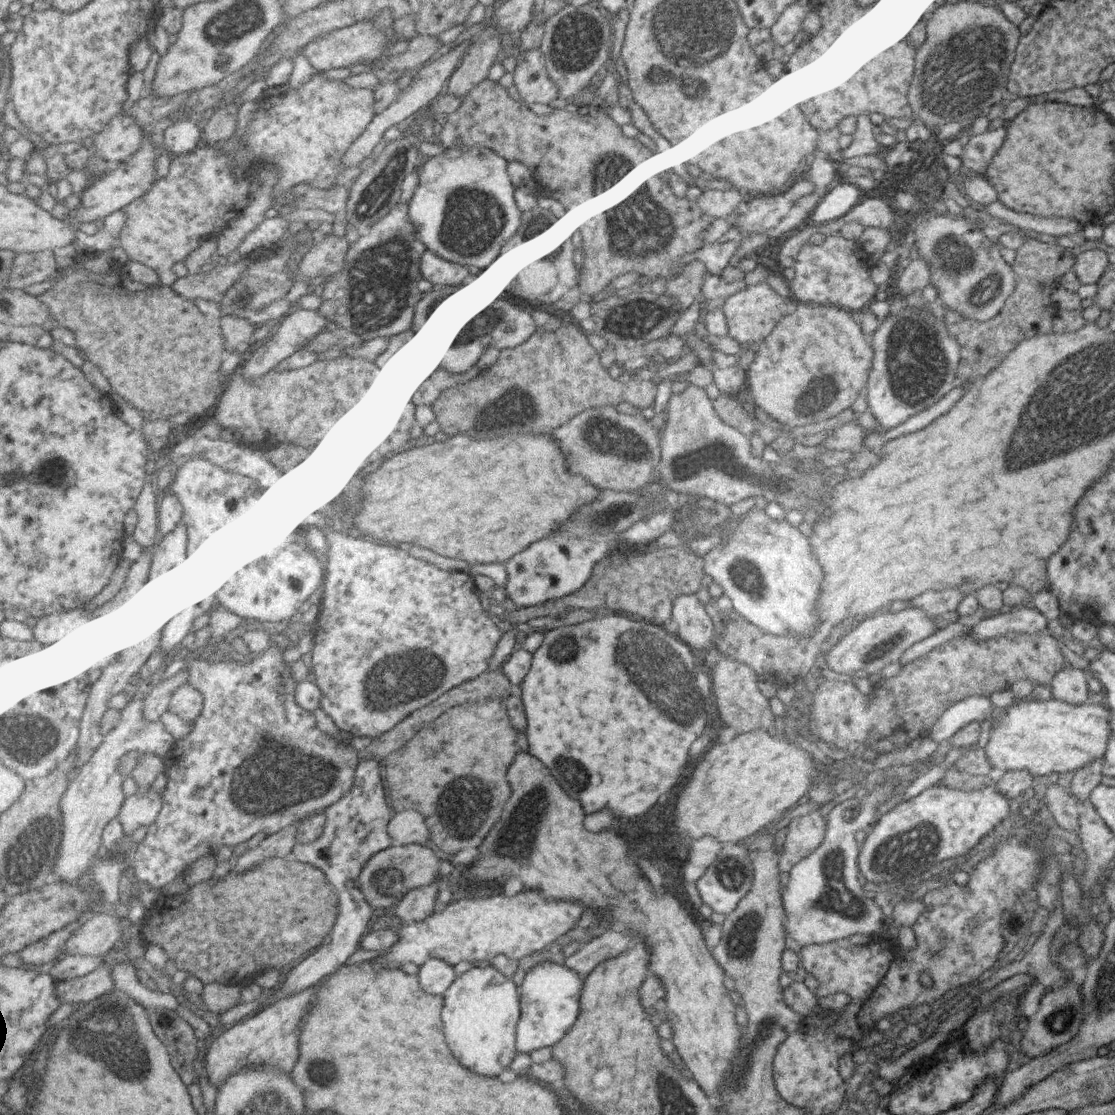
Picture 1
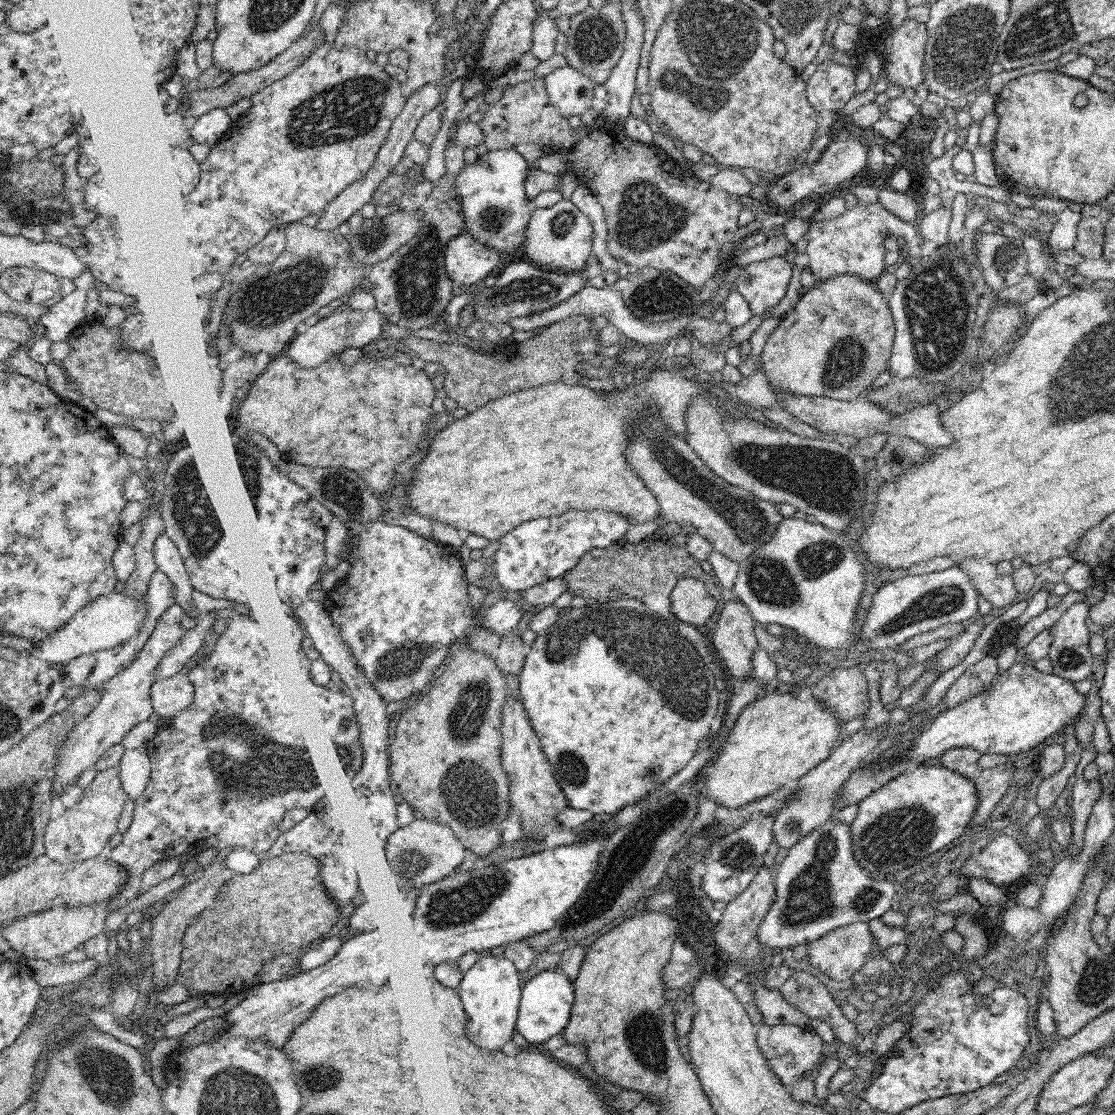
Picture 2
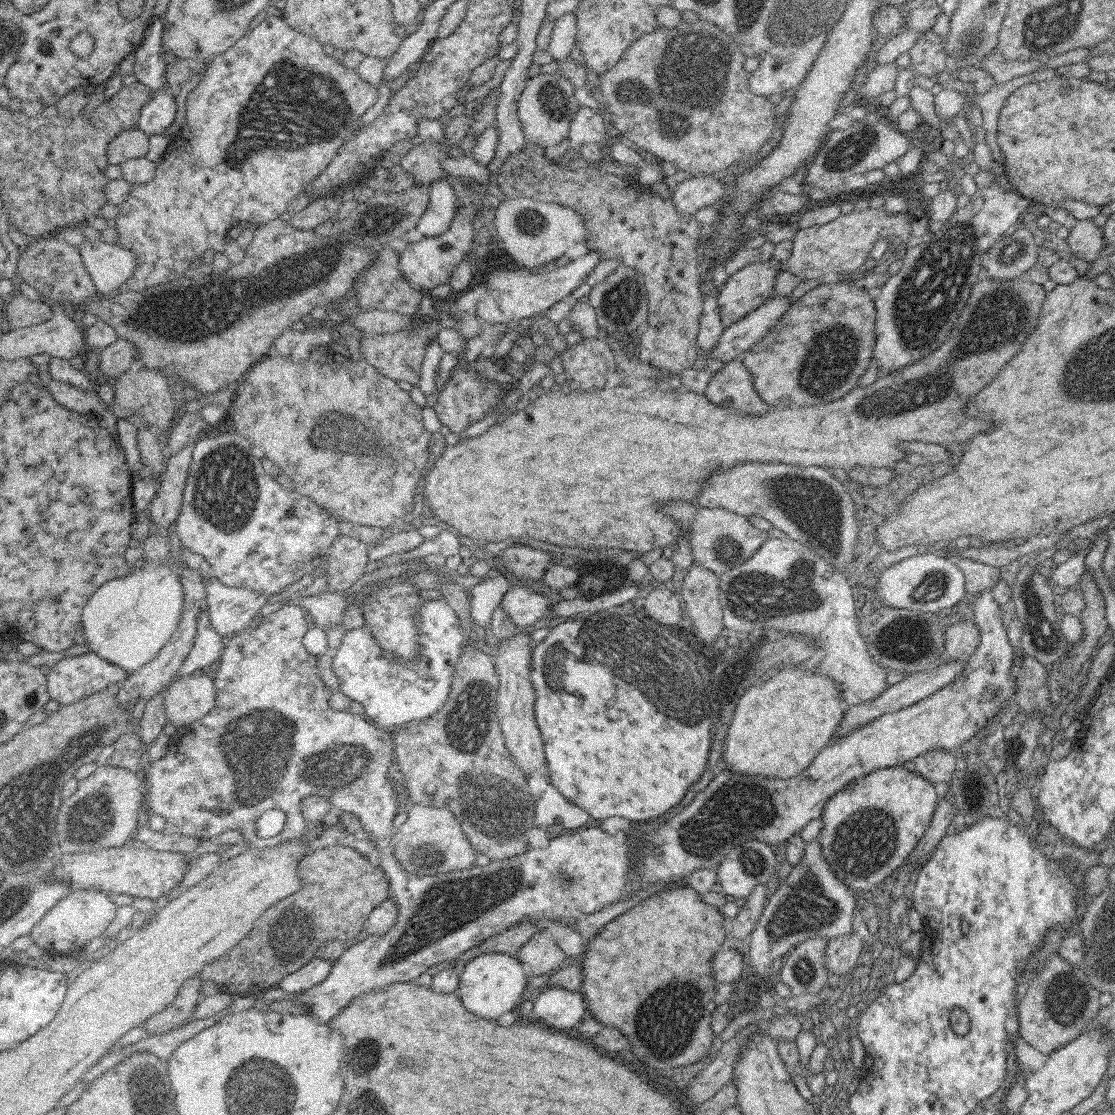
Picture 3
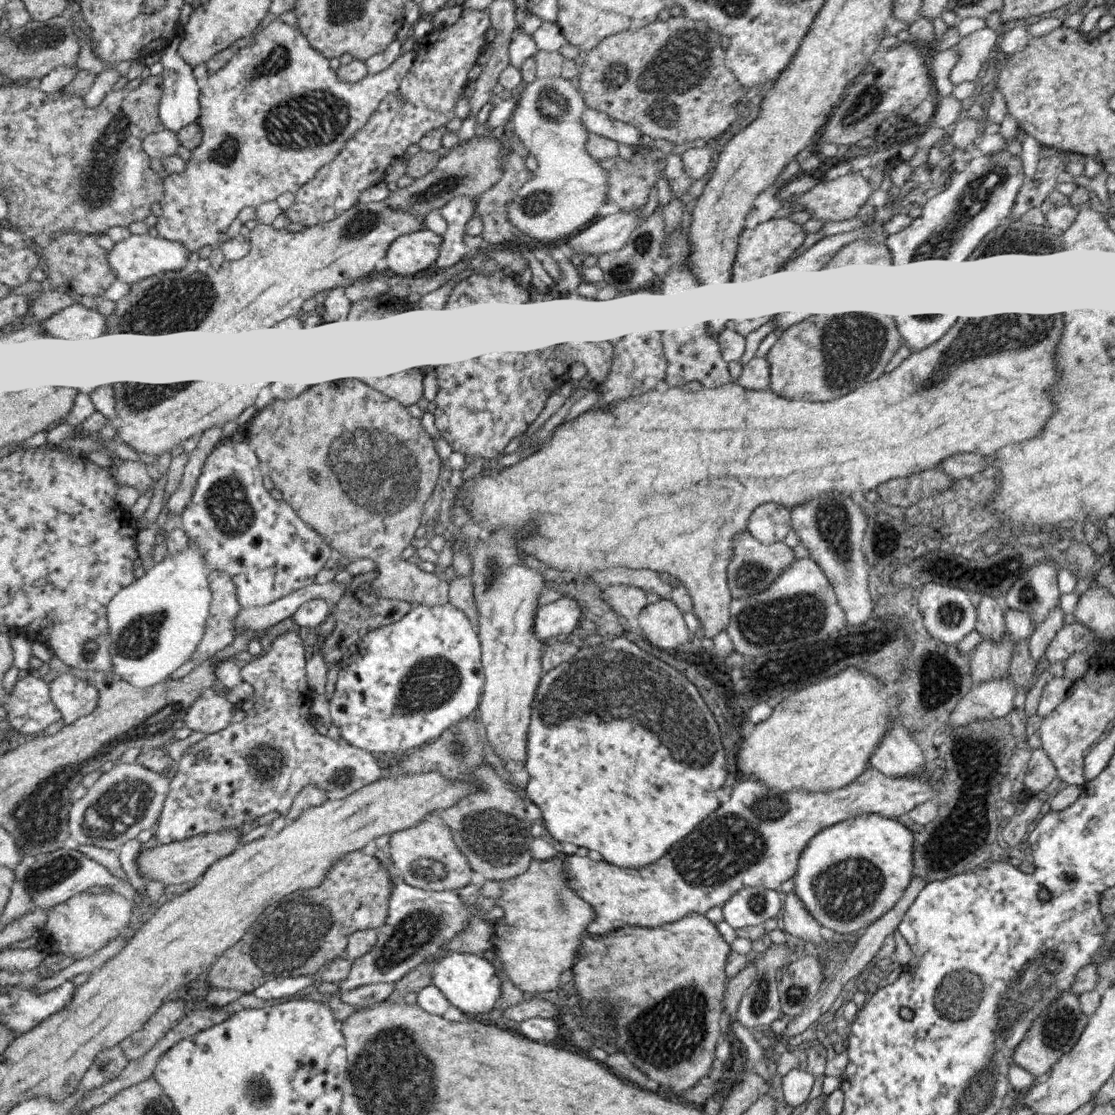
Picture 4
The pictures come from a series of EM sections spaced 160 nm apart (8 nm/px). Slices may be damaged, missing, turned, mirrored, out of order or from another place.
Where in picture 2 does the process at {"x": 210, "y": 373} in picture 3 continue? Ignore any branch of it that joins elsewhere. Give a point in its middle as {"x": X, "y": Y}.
{"x": 266, "y": 311}

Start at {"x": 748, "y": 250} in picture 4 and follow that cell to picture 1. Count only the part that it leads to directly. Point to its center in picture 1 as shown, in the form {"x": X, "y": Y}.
{"x": 751, "y": 315}

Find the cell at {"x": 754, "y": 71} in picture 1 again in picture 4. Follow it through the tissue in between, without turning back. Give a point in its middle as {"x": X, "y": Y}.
{"x": 663, "y": 78}

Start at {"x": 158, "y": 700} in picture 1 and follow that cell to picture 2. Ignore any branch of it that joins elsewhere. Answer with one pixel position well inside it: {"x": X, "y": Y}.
{"x": 190, "y": 647}

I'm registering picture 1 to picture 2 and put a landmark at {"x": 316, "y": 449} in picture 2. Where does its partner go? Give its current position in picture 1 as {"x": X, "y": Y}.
{"x": 283, "y": 438}

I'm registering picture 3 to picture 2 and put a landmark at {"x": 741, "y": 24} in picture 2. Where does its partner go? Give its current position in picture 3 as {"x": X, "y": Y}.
{"x": 725, "y": 35}

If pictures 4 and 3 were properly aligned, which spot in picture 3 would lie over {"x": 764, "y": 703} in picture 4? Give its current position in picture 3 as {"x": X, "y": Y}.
{"x": 757, "y": 670}

